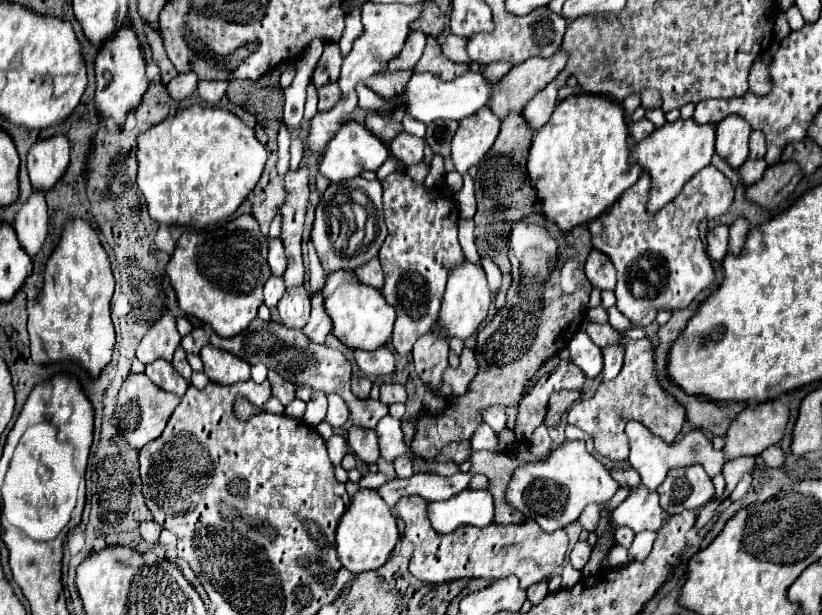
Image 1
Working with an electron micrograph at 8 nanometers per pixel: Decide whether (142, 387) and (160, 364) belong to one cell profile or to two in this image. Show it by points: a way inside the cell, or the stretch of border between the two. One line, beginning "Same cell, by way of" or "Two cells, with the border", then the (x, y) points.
Two cells, with the border (145, 372), (145, 375), (157, 387), (181, 398)

